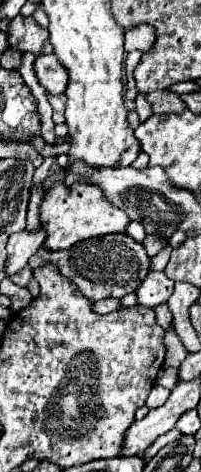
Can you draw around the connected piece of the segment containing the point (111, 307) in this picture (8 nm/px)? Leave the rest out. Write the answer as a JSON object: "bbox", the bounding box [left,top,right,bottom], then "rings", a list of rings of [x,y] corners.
{"bbox":[93,298,121,314],"rings":[[[106,298],[94,303],[93,310],[98,314],[108,314],[121,309],[120,299]]]}

